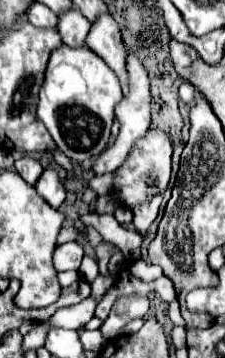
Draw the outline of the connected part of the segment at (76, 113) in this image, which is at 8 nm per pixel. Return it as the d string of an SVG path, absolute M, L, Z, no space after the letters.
M62 46L52 52L38 100L38 118L54 138L56 146L74 162L98 156L110 140L114 108L122 100L116 74L88 46Z

